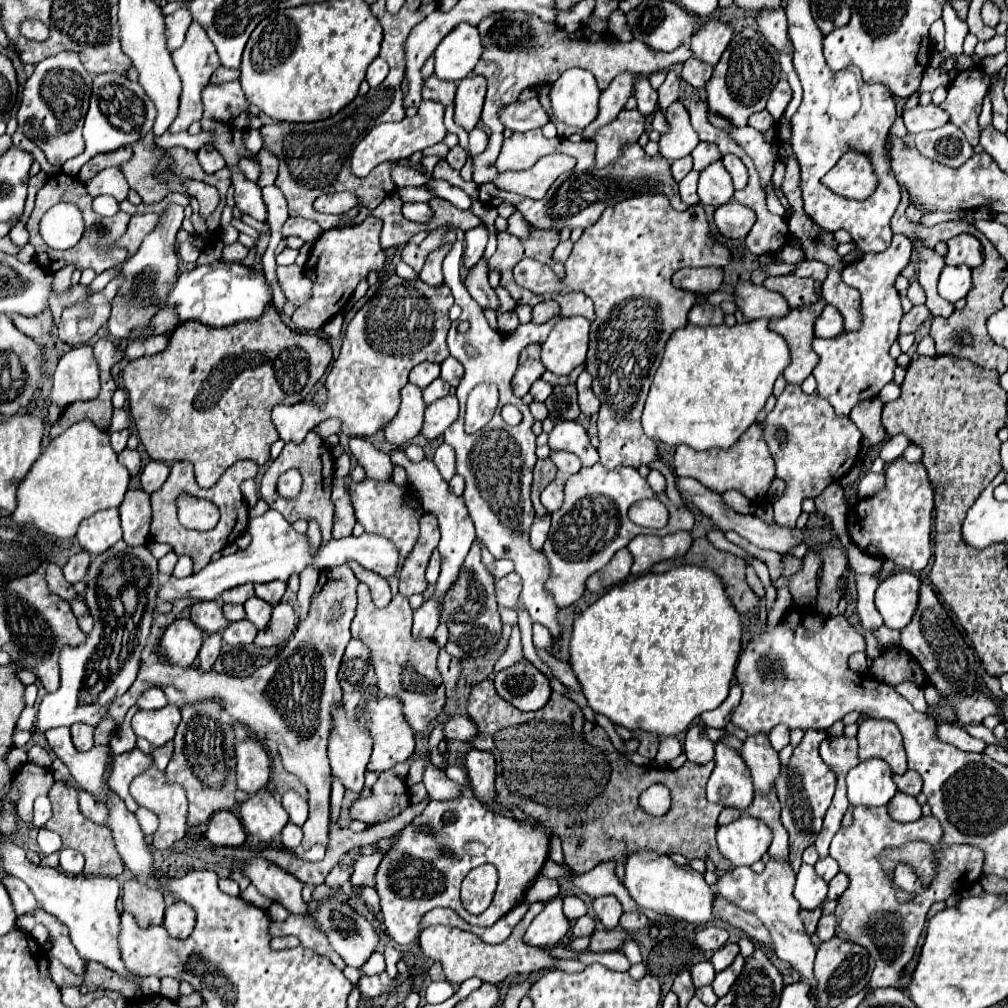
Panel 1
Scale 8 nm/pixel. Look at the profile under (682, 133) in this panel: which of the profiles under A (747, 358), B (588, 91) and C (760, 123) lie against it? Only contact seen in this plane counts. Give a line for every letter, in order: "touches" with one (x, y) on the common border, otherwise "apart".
A: apart
B: apart
C: apart

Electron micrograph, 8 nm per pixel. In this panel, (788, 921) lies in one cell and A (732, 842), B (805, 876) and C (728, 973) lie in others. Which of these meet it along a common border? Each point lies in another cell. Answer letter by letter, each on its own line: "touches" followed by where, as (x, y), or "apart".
A: touches (741, 866)
B: touches (793, 894)
C: apart

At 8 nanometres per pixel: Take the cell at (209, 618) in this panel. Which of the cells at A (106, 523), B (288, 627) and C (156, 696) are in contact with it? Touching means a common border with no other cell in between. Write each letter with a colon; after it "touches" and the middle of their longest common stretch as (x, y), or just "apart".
A: apart
B: apart
C: apart

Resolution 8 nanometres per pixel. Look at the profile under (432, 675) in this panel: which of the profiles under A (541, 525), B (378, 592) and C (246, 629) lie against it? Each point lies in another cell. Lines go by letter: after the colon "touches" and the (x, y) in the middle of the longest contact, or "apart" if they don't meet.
A: apart
B: touches (371, 596)
C: apart

